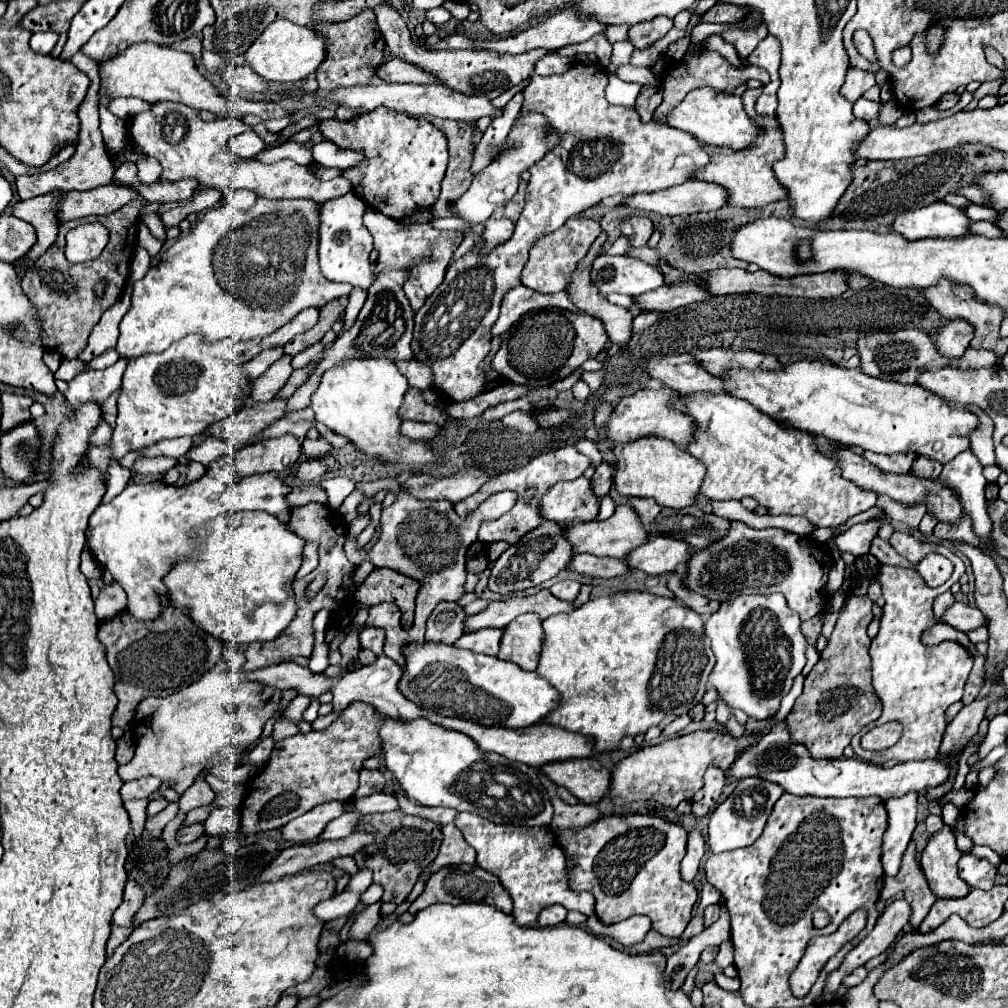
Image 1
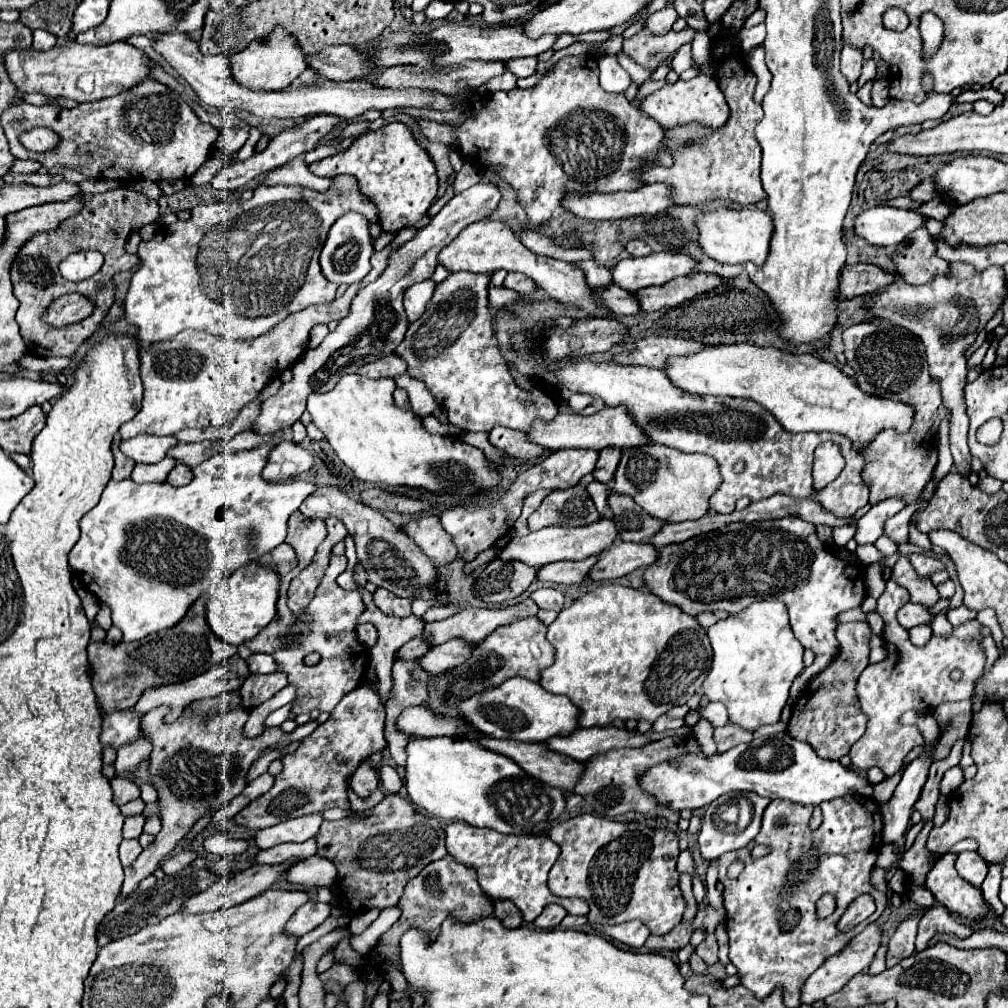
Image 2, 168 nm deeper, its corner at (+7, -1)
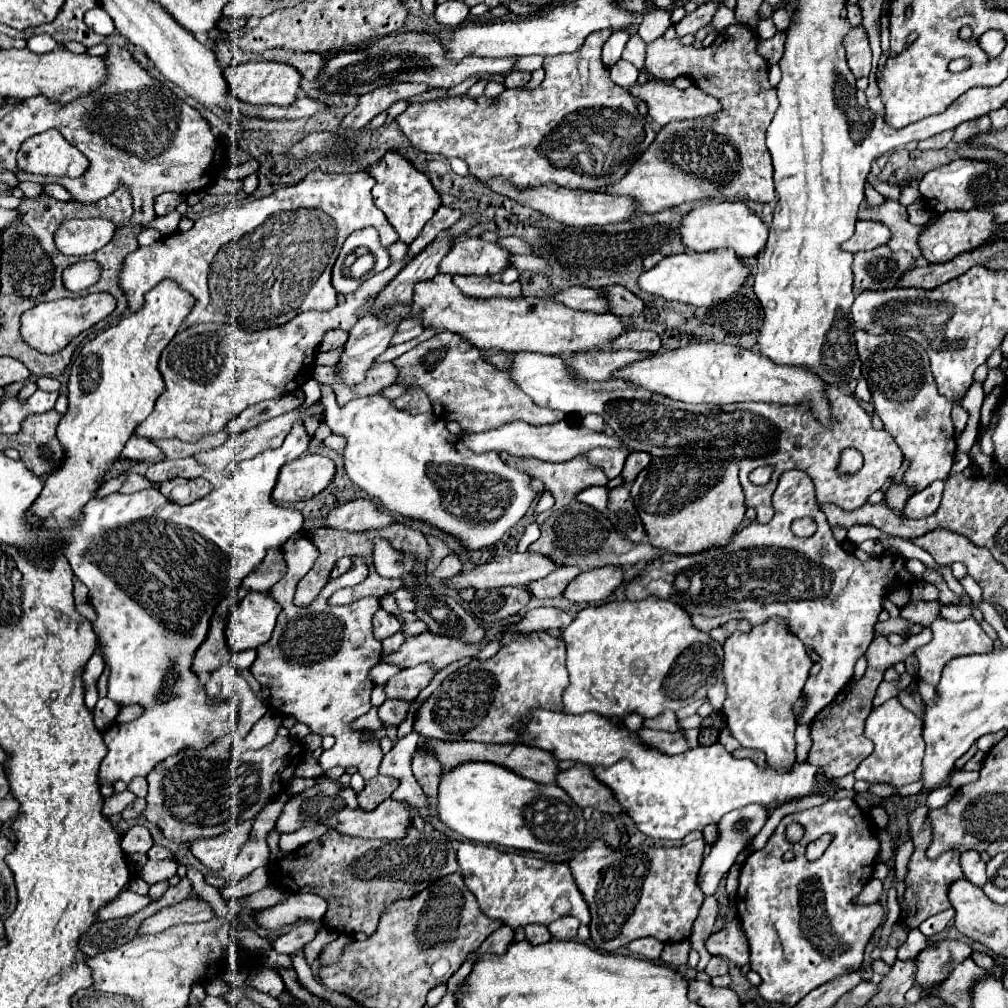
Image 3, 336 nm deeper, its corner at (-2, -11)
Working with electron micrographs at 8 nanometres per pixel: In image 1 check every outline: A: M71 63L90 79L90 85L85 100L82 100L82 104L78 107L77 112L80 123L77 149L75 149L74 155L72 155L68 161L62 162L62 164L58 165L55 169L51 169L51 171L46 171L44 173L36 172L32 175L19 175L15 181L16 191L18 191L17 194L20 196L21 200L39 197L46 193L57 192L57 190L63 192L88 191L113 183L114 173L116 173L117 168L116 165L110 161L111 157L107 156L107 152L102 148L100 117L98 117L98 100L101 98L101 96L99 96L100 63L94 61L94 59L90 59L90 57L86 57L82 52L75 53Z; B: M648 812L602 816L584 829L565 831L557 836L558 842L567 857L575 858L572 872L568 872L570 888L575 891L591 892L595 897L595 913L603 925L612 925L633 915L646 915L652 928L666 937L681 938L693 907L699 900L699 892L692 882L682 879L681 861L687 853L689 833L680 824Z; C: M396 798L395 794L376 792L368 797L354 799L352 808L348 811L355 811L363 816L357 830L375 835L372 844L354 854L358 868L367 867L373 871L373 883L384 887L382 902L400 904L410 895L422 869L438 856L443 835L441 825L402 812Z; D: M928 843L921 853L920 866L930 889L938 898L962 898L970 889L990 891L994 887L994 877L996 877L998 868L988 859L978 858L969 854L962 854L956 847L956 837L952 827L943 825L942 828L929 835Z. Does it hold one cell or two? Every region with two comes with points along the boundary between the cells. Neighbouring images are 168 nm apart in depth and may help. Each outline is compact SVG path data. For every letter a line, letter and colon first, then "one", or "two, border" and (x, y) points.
A: one
B: one
C: two, border (399, 809), (366, 813), (363, 816)
D: two, border (962, 854), (957, 861), (957, 871), (959, 876), (971, 888)

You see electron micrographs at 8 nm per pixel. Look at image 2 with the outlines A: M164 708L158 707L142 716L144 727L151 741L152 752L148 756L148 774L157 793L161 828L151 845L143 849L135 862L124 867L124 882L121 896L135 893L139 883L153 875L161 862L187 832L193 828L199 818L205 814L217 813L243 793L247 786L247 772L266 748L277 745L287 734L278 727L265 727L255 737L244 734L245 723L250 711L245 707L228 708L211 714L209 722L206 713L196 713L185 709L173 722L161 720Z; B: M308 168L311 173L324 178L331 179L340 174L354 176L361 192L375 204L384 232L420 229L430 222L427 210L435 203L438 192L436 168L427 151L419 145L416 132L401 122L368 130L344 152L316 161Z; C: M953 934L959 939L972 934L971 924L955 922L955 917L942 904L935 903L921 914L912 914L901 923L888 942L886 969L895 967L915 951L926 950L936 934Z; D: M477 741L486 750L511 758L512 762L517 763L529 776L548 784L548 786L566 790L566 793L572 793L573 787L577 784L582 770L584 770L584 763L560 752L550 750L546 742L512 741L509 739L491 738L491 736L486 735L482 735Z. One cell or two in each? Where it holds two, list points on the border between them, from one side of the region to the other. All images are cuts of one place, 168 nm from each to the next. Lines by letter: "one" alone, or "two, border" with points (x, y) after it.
A: one
B: one
C: two, border (921, 914), (917, 922), (915, 934), (916, 950)
D: one

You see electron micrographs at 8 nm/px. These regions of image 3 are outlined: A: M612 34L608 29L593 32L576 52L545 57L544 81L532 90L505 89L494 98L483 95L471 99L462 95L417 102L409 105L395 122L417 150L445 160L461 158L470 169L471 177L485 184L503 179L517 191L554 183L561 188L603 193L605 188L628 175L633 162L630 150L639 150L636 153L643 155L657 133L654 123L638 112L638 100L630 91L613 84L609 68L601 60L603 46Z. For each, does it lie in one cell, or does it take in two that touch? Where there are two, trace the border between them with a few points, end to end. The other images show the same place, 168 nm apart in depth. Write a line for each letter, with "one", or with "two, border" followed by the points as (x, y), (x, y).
A: one

